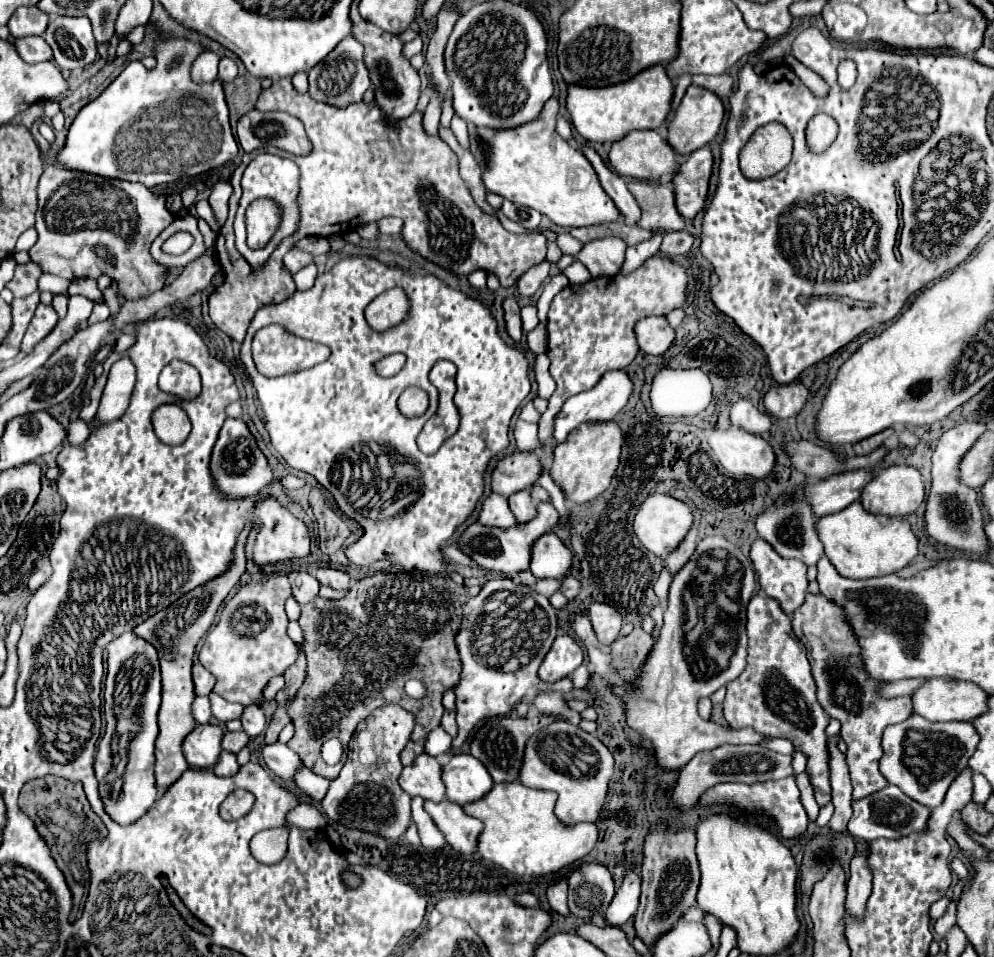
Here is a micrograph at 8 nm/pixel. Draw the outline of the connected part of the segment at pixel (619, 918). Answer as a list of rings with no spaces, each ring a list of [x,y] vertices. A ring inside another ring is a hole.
[[[628,871],[622,887],[616,891],[616,895],[606,911],[606,925],[610,925],[610,927],[624,925],[636,913],[638,897],[640,897],[640,873]]]

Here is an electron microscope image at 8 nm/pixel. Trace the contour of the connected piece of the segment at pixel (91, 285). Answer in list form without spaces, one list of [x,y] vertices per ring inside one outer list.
[[[76,279],[70,283],[70,295],[84,295],[90,301],[102,301],[102,291],[96,285],[96,279]]]

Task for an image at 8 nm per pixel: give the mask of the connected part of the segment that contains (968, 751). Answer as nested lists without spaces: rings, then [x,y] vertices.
[[[912,715],[884,731],[884,757],[880,773],[888,783],[900,787],[910,799],[934,809],[944,801],[950,783],[968,767],[968,759],[976,751],[978,739],[978,731],[972,723],[932,723],[924,717]]]

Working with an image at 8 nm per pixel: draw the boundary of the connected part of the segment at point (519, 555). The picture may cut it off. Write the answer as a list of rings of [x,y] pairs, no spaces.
[[[542,503],[538,505],[538,515],[528,525],[516,525],[512,529],[484,529],[484,525],[480,527],[478,523],[470,525],[466,533],[460,537],[458,547],[484,569],[500,571],[506,575],[520,573],[530,567],[532,545],[536,543],[536,539],[540,539],[544,533],[550,533],[556,525],[558,525],[558,511],[554,509],[554,505]]]

